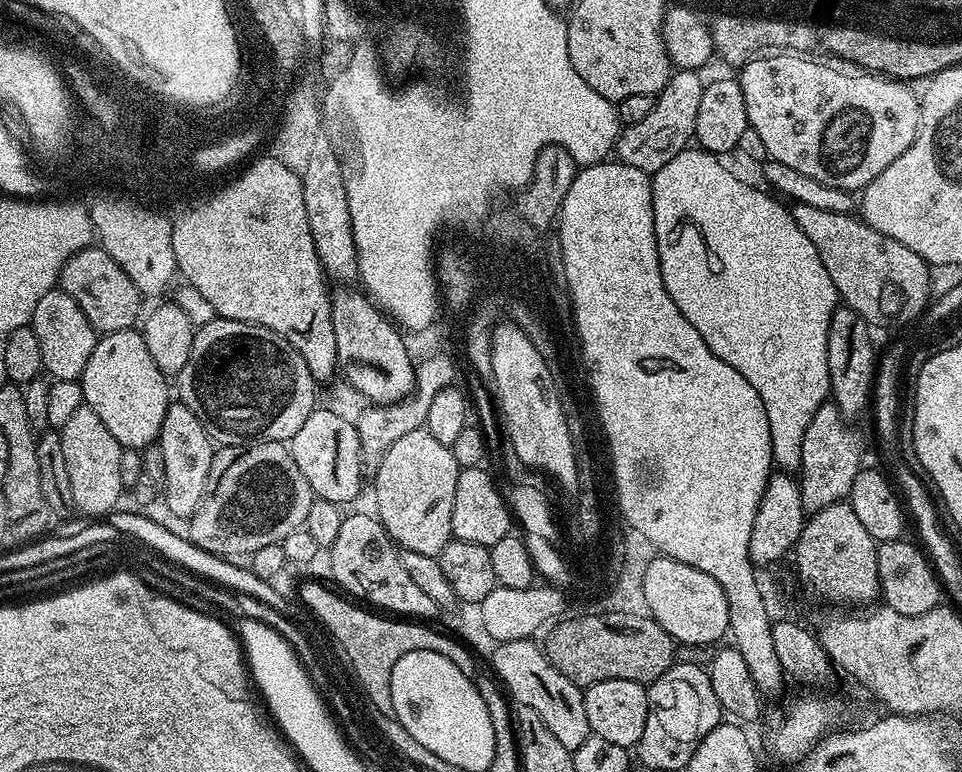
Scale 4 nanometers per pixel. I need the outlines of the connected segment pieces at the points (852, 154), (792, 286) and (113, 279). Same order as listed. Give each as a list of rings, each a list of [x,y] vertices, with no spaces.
[[[765,54],[739,69],[748,126],[758,130],[771,159],[814,178],[814,182],[855,193],[878,178],[914,142],[920,128],[920,96],[912,93],[907,83],[889,80],[887,76],[877,76],[867,70],[831,68],[818,61],[807,56]]]
[[[689,146],[682,149],[674,158],[670,158],[670,162],[666,162],[666,166],[662,166],[662,170],[658,170],[652,176],[654,234],[658,246],[662,282],[666,294],[674,298],[674,306],[678,306],[686,322],[690,322],[690,326],[694,326],[694,330],[702,334],[702,342],[706,342],[708,349],[718,358],[722,358],[726,366],[734,366],[734,370],[738,370],[738,374],[742,374],[742,378],[746,378],[746,382],[750,382],[750,386],[758,390],[758,398],[762,398],[762,406],[766,406],[766,418],[770,422],[772,463],[777,469],[792,474],[799,469],[802,462],[802,438],[806,438],[806,428],[810,426],[810,420],[814,418],[814,414],[818,414],[818,410],[830,396],[830,370],[826,362],[826,342],[832,316],[841,303],[841,298],[836,293],[834,282],[830,282],[830,274],[826,274],[826,266],[822,266],[822,258],[818,258],[818,250],[814,250],[814,242],[810,242],[810,238],[802,234],[791,211],[763,187],[755,188],[754,185],[739,180],[730,169],[720,165],[720,160],[719,155],[705,152],[699,146]]]
[[[89,246],[74,253],[64,263],[58,284],[62,291],[74,298],[74,302],[78,302],[78,306],[82,306],[82,314],[86,314],[97,333],[126,330],[141,319],[140,291],[134,282],[130,282],[130,278],[126,278],[126,270],[122,270],[122,266],[118,266],[118,262],[114,262],[114,258],[110,258],[110,254],[106,254],[102,247]]]

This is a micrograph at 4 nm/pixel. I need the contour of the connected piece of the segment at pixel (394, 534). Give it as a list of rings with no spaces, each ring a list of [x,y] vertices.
[[[425,427],[410,430],[410,434],[398,438],[398,442],[386,450],[374,468],[374,512],[398,549],[439,557],[440,551],[453,539],[454,490],[458,486],[460,470],[451,447],[438,442]]]

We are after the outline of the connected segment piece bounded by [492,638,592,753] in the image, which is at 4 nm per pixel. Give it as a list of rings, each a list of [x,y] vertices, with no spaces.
[[[531,638],[497,643],[494,648],[496,653],[492,656],[492,664],[497,672],[495,675],[517,705],[530,706],[530,710],[537,712],[542,722],[546,722],[550,734],[554,734],[554,738],[558,738],[558,742],[562,742],[568,752],[576,752],[578,746],[582,746],[582,742],[586,742],[586,738],[592,735],[590,718],[586,718],[584,689],[570,682],[566,674],[556,669],[548,661],[545,649],[541,645],[539,648],[535,642]]]

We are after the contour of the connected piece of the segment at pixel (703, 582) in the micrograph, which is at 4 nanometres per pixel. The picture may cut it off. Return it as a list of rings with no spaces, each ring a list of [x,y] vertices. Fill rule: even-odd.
[[[657,554],[646,566],[645,594],[652,619],[670,634],[677,645],[712,644],[729,631],[728,599],[724,587],[710,574]]]

